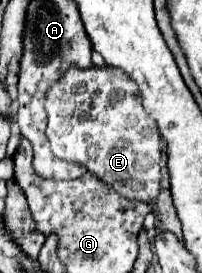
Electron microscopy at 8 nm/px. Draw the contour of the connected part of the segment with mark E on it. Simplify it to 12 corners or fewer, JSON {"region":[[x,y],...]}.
{"region":[[70,69],[46,97],[58,159],[130,201],[160,191],[162,139],[138,87]]}

